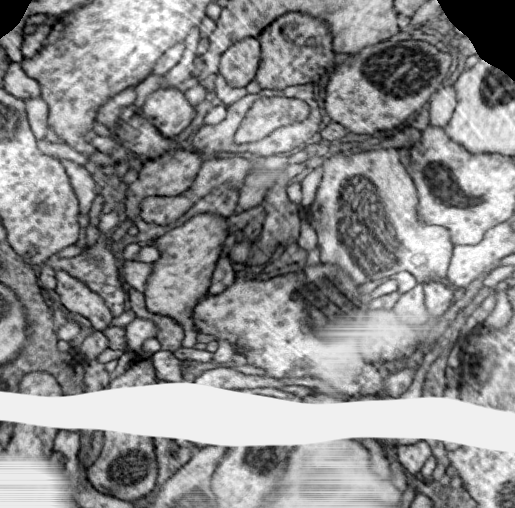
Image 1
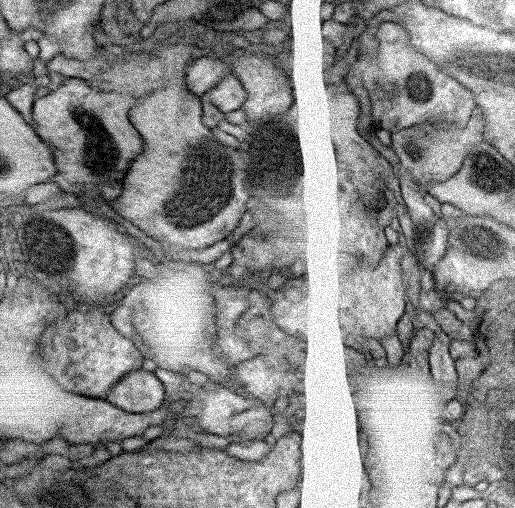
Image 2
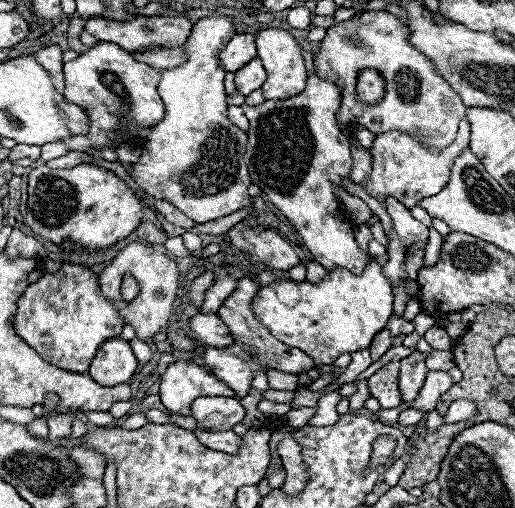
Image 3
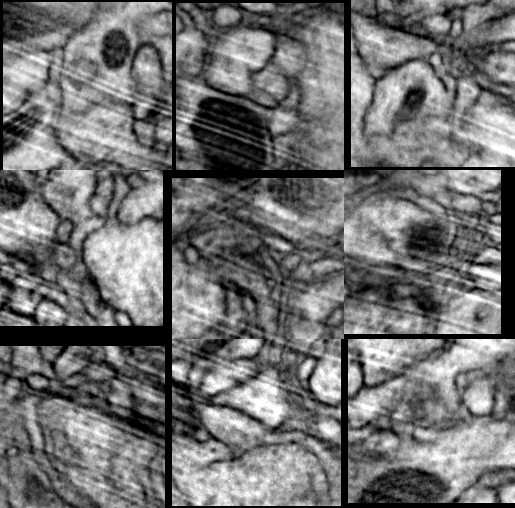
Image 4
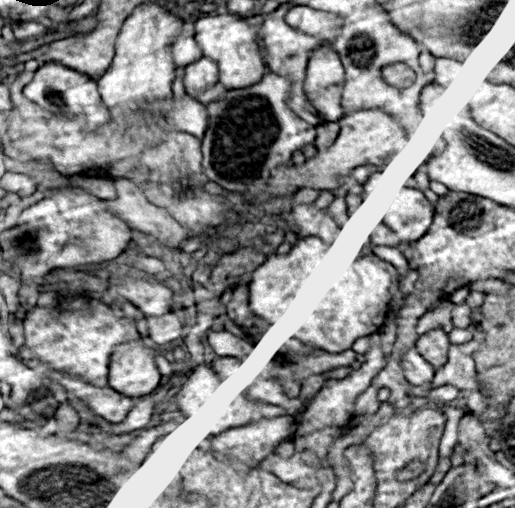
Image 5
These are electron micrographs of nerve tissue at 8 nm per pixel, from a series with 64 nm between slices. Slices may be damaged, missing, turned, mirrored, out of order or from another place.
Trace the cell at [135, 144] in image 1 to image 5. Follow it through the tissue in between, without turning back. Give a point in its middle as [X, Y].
[244, 448]

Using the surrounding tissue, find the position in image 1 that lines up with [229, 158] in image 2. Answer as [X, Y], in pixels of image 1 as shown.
[366, 266]

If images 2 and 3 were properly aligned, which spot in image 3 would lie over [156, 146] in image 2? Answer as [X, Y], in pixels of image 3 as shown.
[177, 118]

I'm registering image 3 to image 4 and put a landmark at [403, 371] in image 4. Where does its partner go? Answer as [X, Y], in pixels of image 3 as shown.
[50, 360]

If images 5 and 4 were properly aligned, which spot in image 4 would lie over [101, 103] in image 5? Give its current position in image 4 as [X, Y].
[372, 101]

